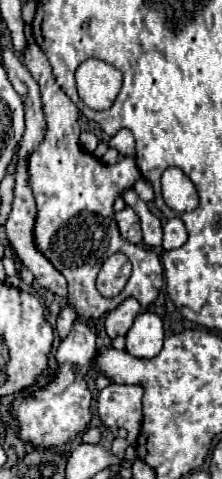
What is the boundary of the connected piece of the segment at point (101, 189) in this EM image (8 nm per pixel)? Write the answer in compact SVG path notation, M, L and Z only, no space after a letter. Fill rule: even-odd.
M32 42L24 52L24 66L32 72L40 86L42 110L46 118L44 140L28 154L28 178L36 200L36 224L34 224L34 244L50 260L50 264L68 280L68 306L76 312L80 320L100 318L102 314L120 306L126 298L136 298L142 306L156 300L164 270L160 258L154 250L144 246L134 246L124 240L118 232L112 204L126 188L134 186L140 178L136 162L126 156L116 166L102 166L94 156L86 154L80 144L78 108L76 104L56 86L48 58ZM116 252L124 252L132 262L132 276L126 288L116 298L104 298L96 290L96 276L104 260Z

